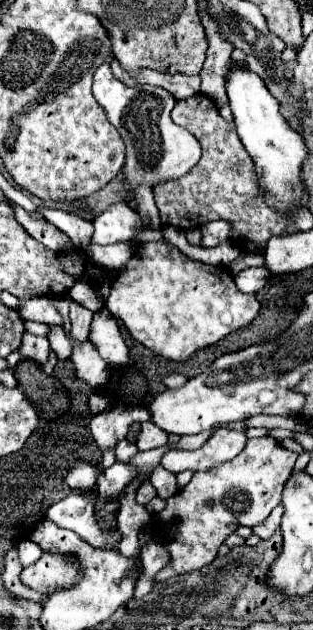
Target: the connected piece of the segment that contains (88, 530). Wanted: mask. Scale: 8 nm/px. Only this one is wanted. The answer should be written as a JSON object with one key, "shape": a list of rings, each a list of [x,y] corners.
{"shape":[[[73,491],[65,499],[49,507],[47,517],[59,527],[75,531],[81,539],[85,539],[95,548],[102,548],[106,543],[121,541],[123,535],[118,529],[109,534],[97,525],[97,519],[93,517],[97,499],[99,495],[93,491],[85,491],[85,493]]]}

